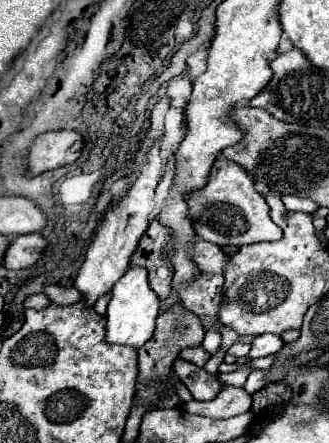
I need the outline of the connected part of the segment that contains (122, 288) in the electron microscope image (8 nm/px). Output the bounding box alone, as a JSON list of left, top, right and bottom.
[106,265,160,349]

